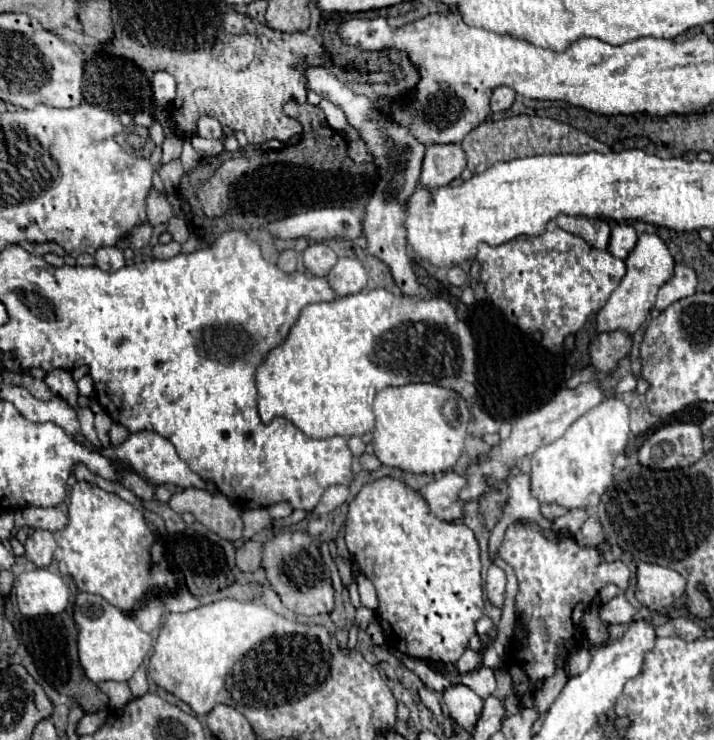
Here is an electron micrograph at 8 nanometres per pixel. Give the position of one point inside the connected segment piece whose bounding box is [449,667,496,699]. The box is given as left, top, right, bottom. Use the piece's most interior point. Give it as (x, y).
(482, 682)

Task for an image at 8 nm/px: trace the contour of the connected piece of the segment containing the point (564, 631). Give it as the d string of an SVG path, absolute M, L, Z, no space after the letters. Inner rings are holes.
M510 525L506 529L498 553L514 567L518 577L518 595L514 607L520 617L518 625L526 627L528 635L526 639L518 641L522 649L516 653L516 660L509 662L508 672L522 705L530 707L534 703L536 689L540 689L542 681L556 671L558 639L564 639L566 647L574 649L584 609L606 583L616 583L620 589L626 589L630 569L622 561L606 563L596 547L580 547L574 539L546 541L540 533L518 525Z

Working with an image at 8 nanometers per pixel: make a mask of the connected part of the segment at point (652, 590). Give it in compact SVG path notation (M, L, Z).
M638 563L636 567L636 599L650 611L670 607L684 595L686 581L674 569L656 563Z

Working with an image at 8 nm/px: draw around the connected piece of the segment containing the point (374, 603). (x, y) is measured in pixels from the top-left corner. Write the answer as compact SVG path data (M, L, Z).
M358 571L358 573L354 575L354 579L356 579L356 583L358 583L358 593L360 593L362 605L374 611L374 609L378 607L378 597L376 597L376 589L374 589L372 581L370 581L362 571Z

